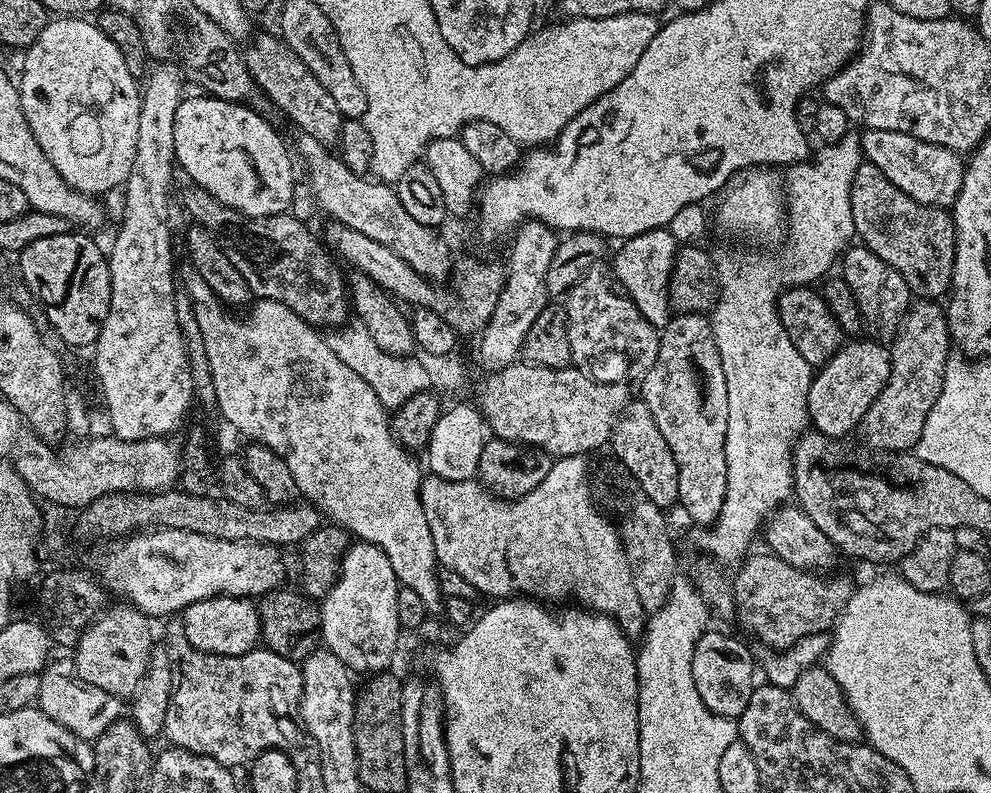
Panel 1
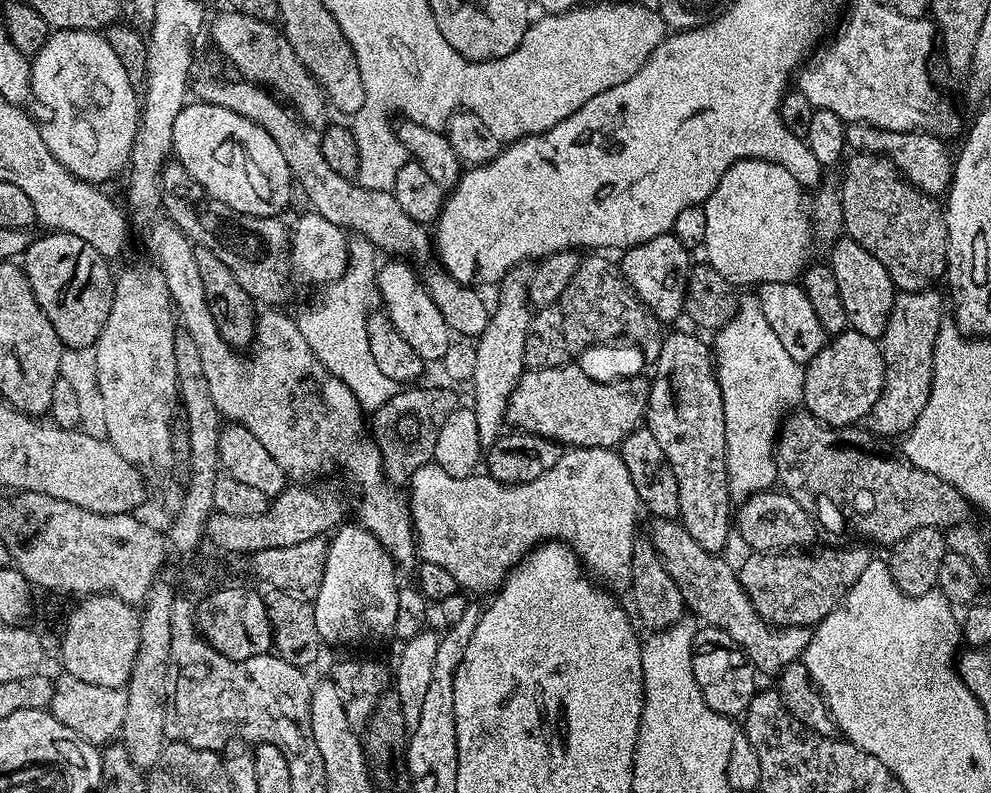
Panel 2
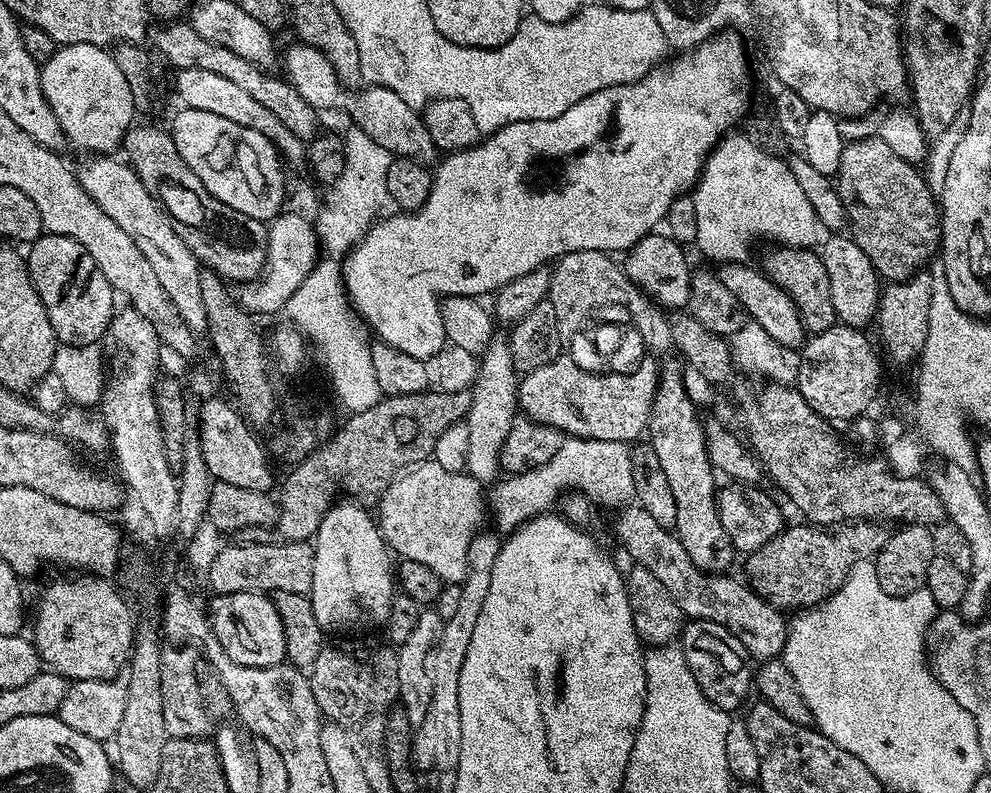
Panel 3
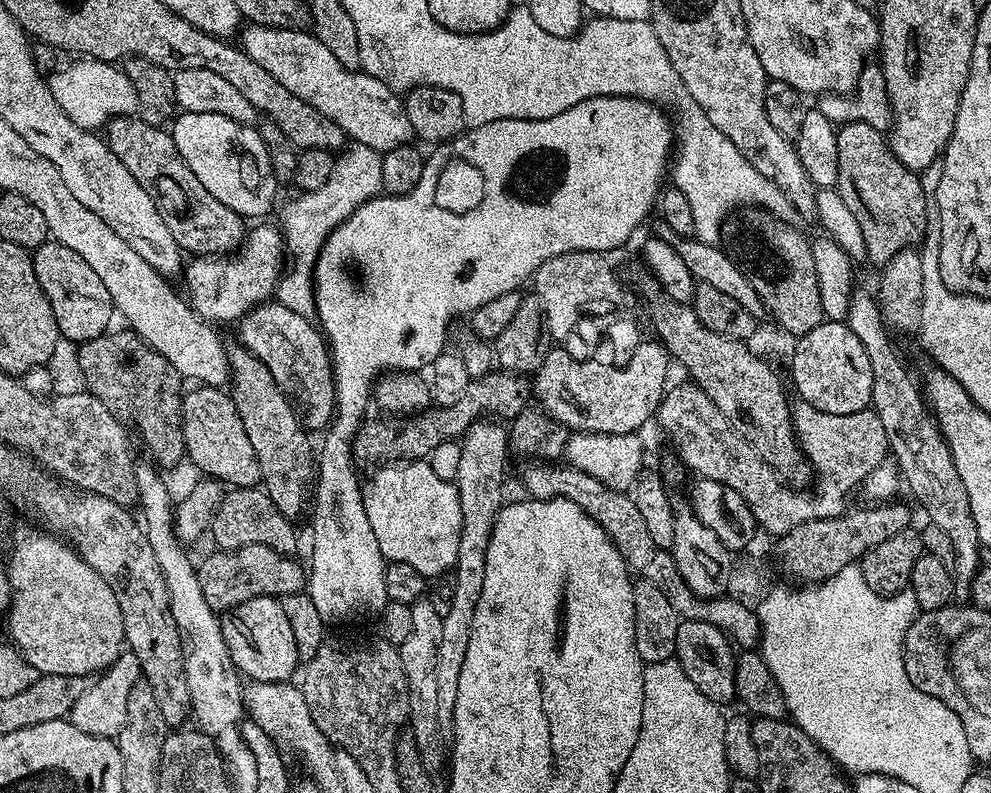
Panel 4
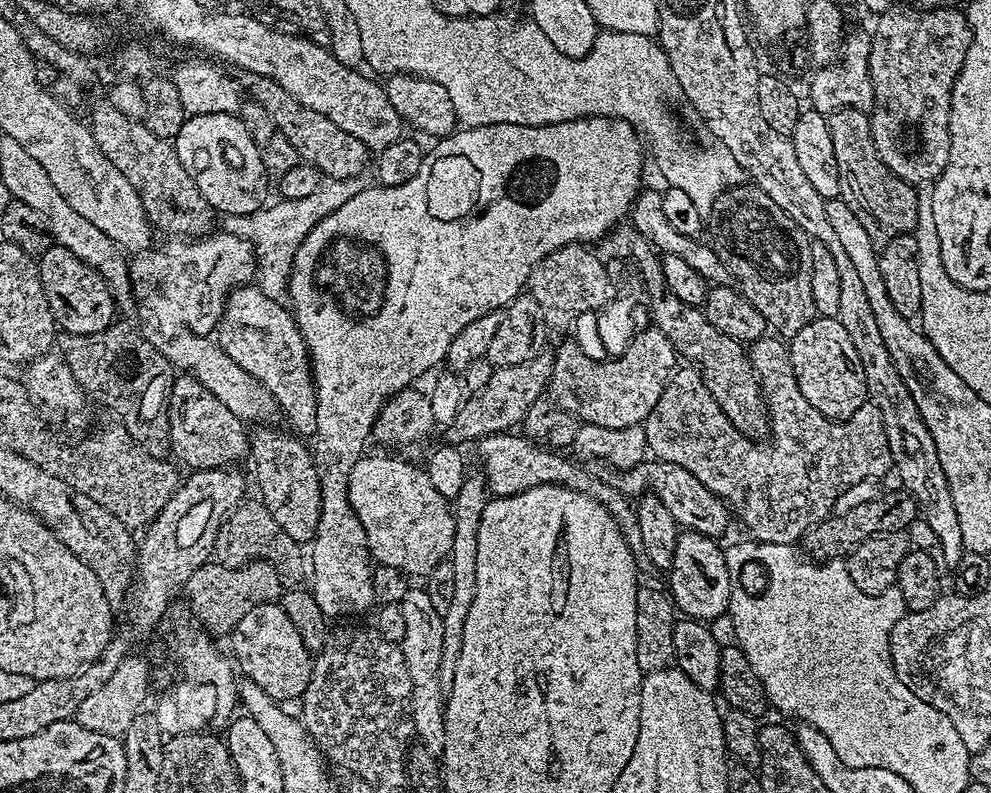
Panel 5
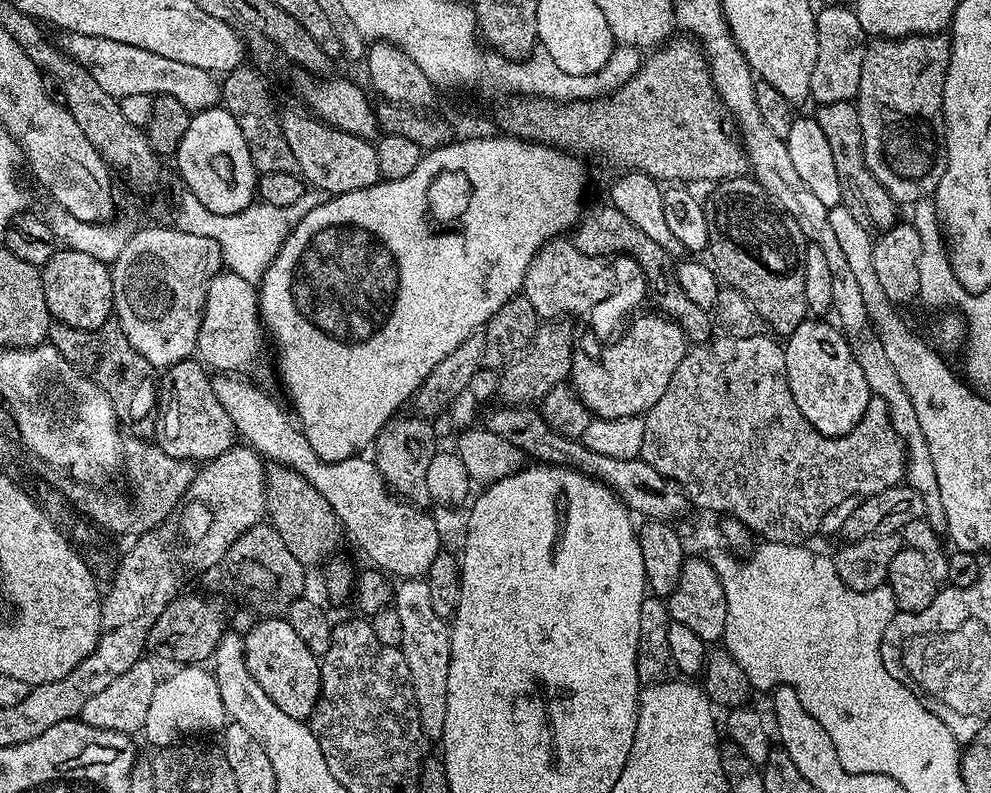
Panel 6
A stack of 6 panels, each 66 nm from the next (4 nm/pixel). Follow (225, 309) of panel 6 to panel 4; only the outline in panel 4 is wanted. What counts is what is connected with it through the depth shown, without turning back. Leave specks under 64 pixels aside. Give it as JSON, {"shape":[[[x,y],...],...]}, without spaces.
{"shape":[[[272,300],[249,311],[238,327],[239,343],[270,370],[276,385],[297,406],[305,429],[314,434],[325,431],[335,415],[336,388],[330,349],[315,323]]]}

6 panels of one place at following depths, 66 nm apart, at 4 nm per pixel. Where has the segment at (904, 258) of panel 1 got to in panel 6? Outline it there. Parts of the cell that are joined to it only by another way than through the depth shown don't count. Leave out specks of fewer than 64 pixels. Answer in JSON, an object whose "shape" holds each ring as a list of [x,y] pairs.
{"shape":[[[843,100],[833,104],[822,104],[815,109],[814,115],[818,126],[822,126],[822,134],[826,134],[826,142],[830,142],[830,151],[834,153],[834,166],[838,166],[838,178],[844,195],[843,207],[849,208],[854,218],[858,218],[858,222],[867,224],[869,229],[877,233],[893,228],[898,222],[898,202],[878,183],[866,166],[862,126],[858,122],[855,103]]]}

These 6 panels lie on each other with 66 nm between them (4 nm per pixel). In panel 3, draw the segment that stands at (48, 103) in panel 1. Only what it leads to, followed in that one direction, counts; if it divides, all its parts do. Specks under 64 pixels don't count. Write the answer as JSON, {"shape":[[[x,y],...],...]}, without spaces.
{"shape":[[[62,44],[57,47],[56,52],[49,61],[40,64],[40,85],[42,86],[42,94],[46,98],[46,102],[50,102],[50,110],[54,110],[54,114],[60,123],[60,129],[64,132],[65,141],[82,151],[88,152],[84,154],[112,154],[117,151],[124,143],[124,136],[128,133],[128,129],[133,127],[134,118],[137,119],[138,113],[134,106],[134,98],[130,94],[130,85],[126,83],[126,77],[122,75],[122,70],[118,70],[118,62],[114,62],[112,52],[108,48],[99,48],[93,44]]]}

